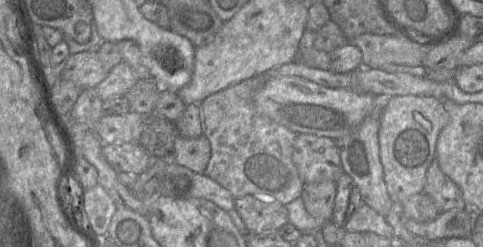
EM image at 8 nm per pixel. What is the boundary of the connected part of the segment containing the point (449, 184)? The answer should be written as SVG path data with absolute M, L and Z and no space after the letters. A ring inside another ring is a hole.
M436 159L427 169L424 192L436 202L441 213L467 208L460 188L442 172Z

